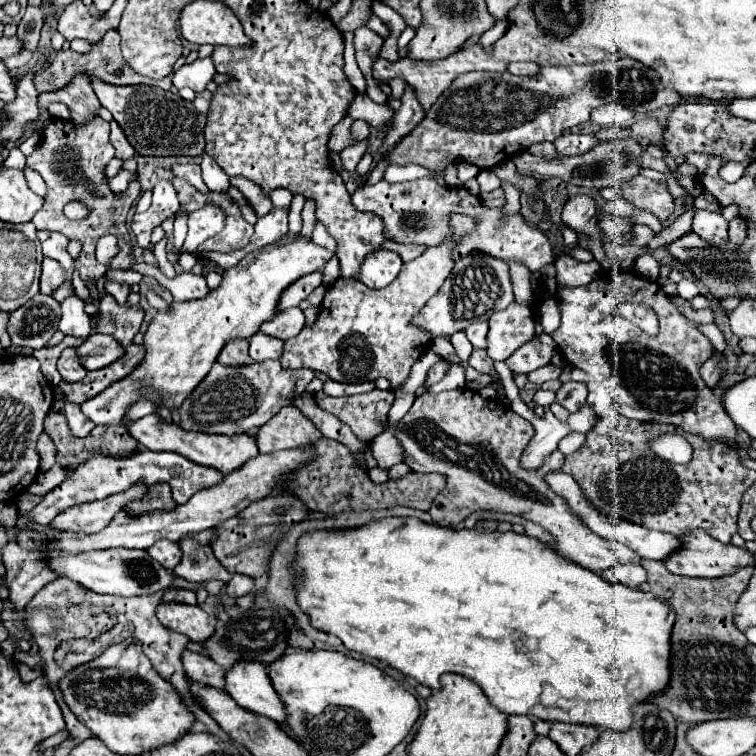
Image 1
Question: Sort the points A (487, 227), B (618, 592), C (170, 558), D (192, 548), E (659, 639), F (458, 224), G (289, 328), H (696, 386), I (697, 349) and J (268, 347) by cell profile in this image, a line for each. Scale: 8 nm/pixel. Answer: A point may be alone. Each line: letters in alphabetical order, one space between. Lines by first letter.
A
B E
C
D
F
G
H I
J

